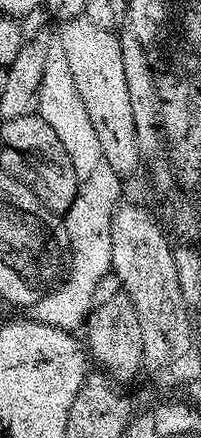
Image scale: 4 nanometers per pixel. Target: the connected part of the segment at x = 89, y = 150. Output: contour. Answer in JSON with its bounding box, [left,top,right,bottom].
[30,39,122,331]

